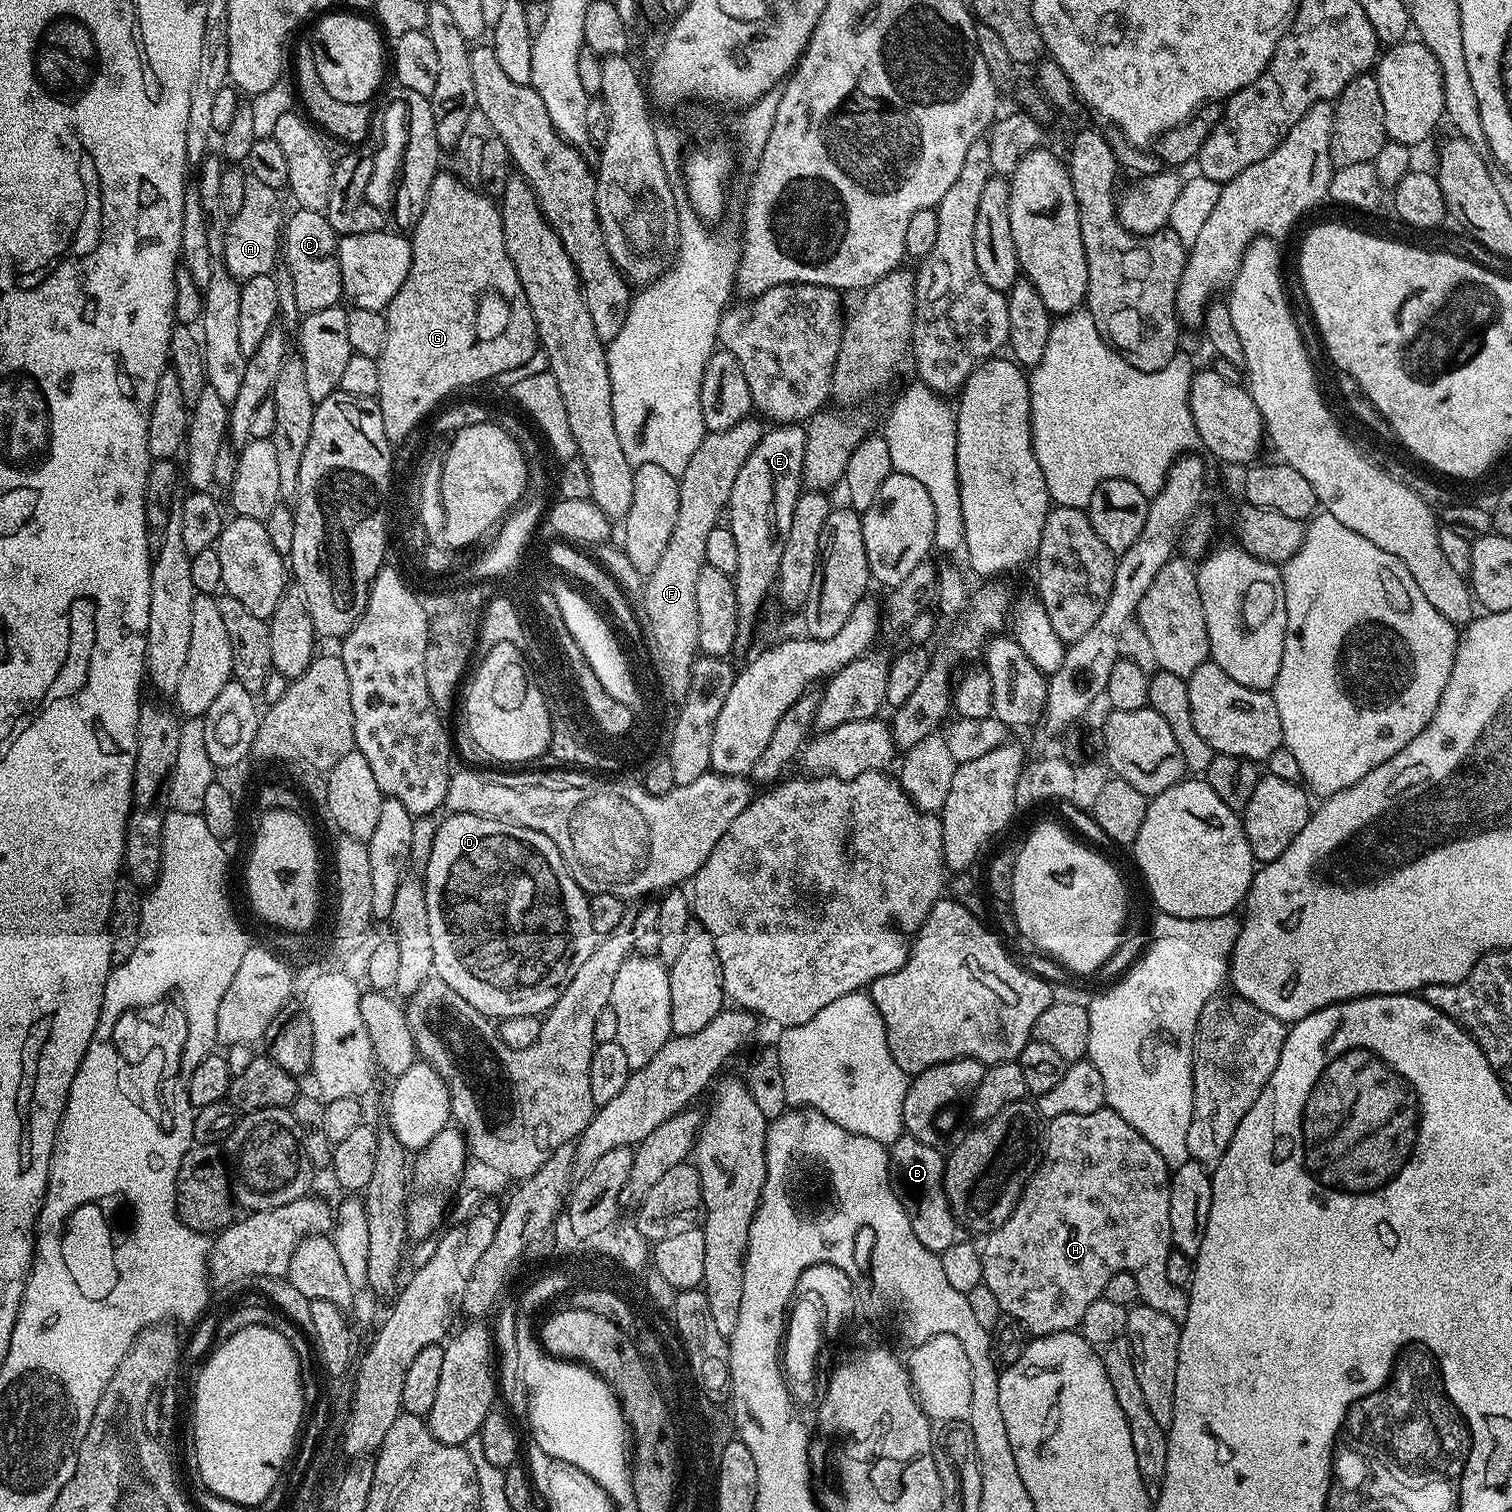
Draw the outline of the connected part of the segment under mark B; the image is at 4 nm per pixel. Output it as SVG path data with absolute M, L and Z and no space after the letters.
M907 1134L899 1136L888 1148L888 1178L892 1182L892 1189L910 1218L910 1226L914 1226L918 1242L922 1242L926 1250L937 1254L950 1250L950 1246L962 1240L962 1225L948 1205L944 1193L946 1156L940 1150L935 1144L927 1144Z

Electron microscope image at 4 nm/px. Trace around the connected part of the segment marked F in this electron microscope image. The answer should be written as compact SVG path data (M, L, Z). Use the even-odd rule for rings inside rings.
M749 418L730 426L730 430L708 432L704 441L694 450L686 470L678 478L680 497L678 498L678 518L670 534L670 543L658 561L658 566L646 577L642 591L648 595L646 620L653 631L654 646L647 649L650 664L659 664L660 676L670 682L670 694L677 698L688 695L692 681L692 668L696 665L700 643L698 642L698 606L694 603L694 593L698 587L698 574L704 567L706 558L706 537L721 523L725 515L730 490L738 478L738 470L750 458L750 450L758 446L762 435L761 421Z

